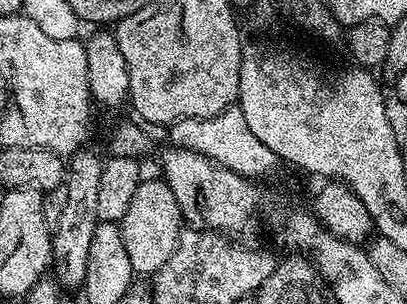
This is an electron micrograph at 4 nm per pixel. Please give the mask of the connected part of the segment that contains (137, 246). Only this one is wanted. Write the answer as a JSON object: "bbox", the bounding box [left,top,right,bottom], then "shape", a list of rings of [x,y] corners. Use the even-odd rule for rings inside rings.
{"bbox":[119,178,185,276],"shape":[[[155,178],[149,179],[148,182],[147,179],[140,181],[137,193],[129,203],[129,209],[119,221],[119,231],[125,240],[125,253],[129,256],[131,273],[135,276],[154,276],[161,264],[165,264],[165,260],[173,256],[179,243],[179,233],[185,228],[177,196],[173,196],[167,182]]]}

